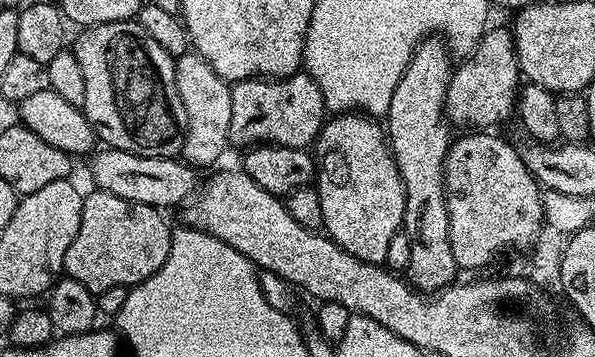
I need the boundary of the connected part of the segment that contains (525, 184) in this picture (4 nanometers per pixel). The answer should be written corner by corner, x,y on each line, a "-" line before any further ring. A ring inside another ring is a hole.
464,133
448,149
444,162
444,196
450,217
450,247
454,249
457,268
476,271
492,263
503,251
513,247
516,251
527,252
535,248
541,238
540,227
544,222
544,200
542,187
528,172
523,154
512,143
507,143
496,133

